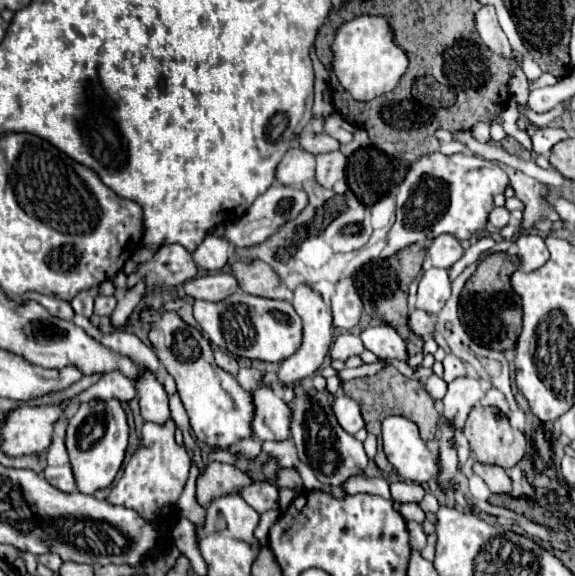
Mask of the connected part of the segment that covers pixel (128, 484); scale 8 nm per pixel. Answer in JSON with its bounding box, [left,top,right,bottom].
[106,422,192,536]

